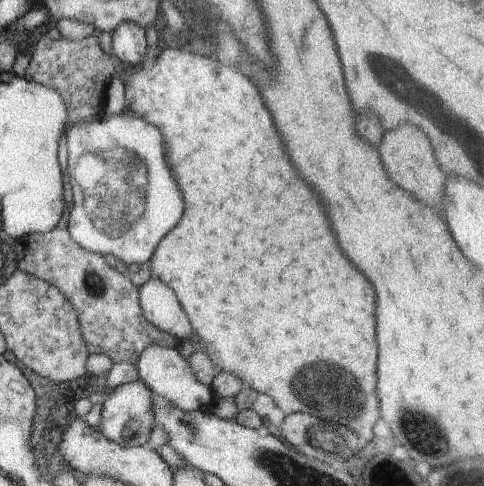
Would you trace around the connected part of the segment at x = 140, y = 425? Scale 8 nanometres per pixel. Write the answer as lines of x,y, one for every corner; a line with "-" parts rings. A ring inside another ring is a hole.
135,380
113,389
104,403
101,410
101,424
97,427
100,434
121,446
146,446
149,434
156,426
155,416
151,412
153,406
151,390
141,380

